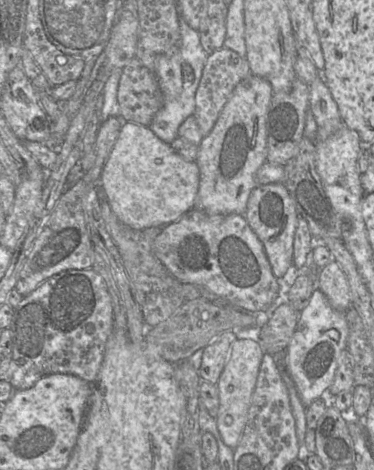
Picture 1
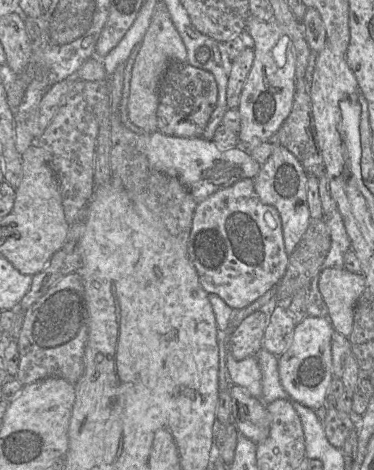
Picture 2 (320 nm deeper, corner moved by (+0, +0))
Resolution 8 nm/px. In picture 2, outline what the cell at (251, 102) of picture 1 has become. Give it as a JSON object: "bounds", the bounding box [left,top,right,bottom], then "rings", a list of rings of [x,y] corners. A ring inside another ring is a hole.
{"bounds":[237,15,296,149],"rings":[[[249,15],[245,30],[254,40],[255,57],[237,107],[240,114],[237,147],[250,149],[276,134],[289,116],[294,102],[296,77],[294,46],[287,28],[274,20],[262,21]]]}

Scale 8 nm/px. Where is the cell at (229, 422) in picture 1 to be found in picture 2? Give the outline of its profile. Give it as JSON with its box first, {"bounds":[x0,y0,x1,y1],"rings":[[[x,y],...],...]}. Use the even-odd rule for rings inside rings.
{"bounds":[227,350,262,397],"rings":[[[227,350],[227,369],[231,384],[245,388],[253,397],[262,397],[262,372],[255,355],[236,360]]]}

